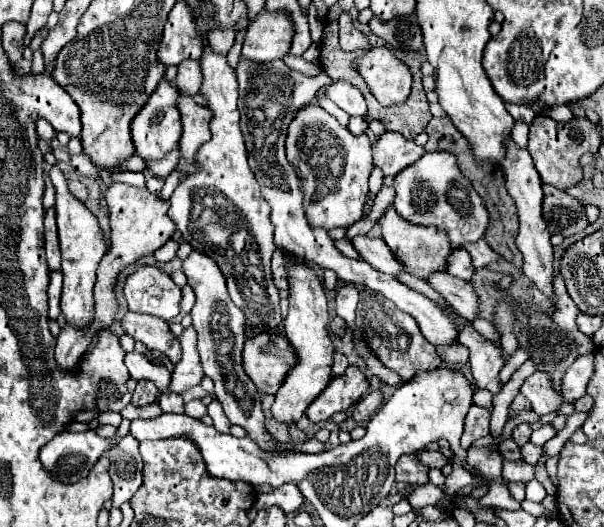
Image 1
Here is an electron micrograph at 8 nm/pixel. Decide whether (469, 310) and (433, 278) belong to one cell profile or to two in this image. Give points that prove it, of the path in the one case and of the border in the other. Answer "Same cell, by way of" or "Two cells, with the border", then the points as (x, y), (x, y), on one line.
Same cell, by way of (466, 297)

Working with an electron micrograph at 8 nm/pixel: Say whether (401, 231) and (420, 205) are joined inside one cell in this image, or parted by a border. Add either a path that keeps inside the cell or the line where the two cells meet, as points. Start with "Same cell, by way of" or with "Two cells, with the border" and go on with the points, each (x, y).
Two cells, with the border (392, 204), (398, 215), (407, 222), (420, 227), (434, 226), (440, 231), (445, 231), (447, 238), (450, 240), (450, 247), (453, 250)

